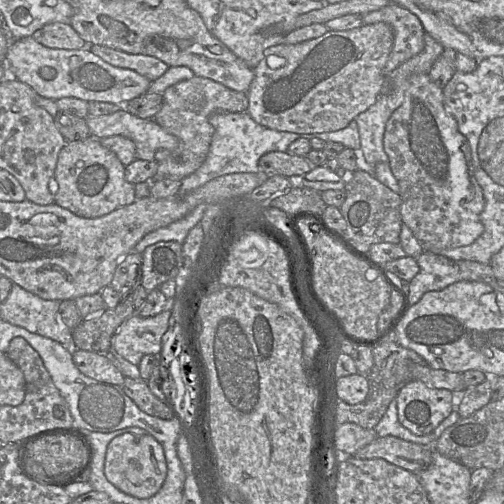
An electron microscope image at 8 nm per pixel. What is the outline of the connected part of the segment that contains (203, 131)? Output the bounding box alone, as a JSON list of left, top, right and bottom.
[153,75,249,179]

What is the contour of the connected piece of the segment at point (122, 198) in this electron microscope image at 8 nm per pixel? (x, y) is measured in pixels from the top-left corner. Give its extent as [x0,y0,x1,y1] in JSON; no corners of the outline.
[54,137,135,218]

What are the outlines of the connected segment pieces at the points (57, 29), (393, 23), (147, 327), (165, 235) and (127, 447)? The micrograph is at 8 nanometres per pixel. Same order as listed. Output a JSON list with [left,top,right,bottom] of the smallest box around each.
[[32,22,87,50],[362,3,425,76],[113,298,174,366],[134,203,208,254],[104,433,167,499]]

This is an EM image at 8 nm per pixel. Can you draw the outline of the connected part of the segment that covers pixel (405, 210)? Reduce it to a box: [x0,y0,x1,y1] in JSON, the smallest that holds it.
[383,74,485,254]

